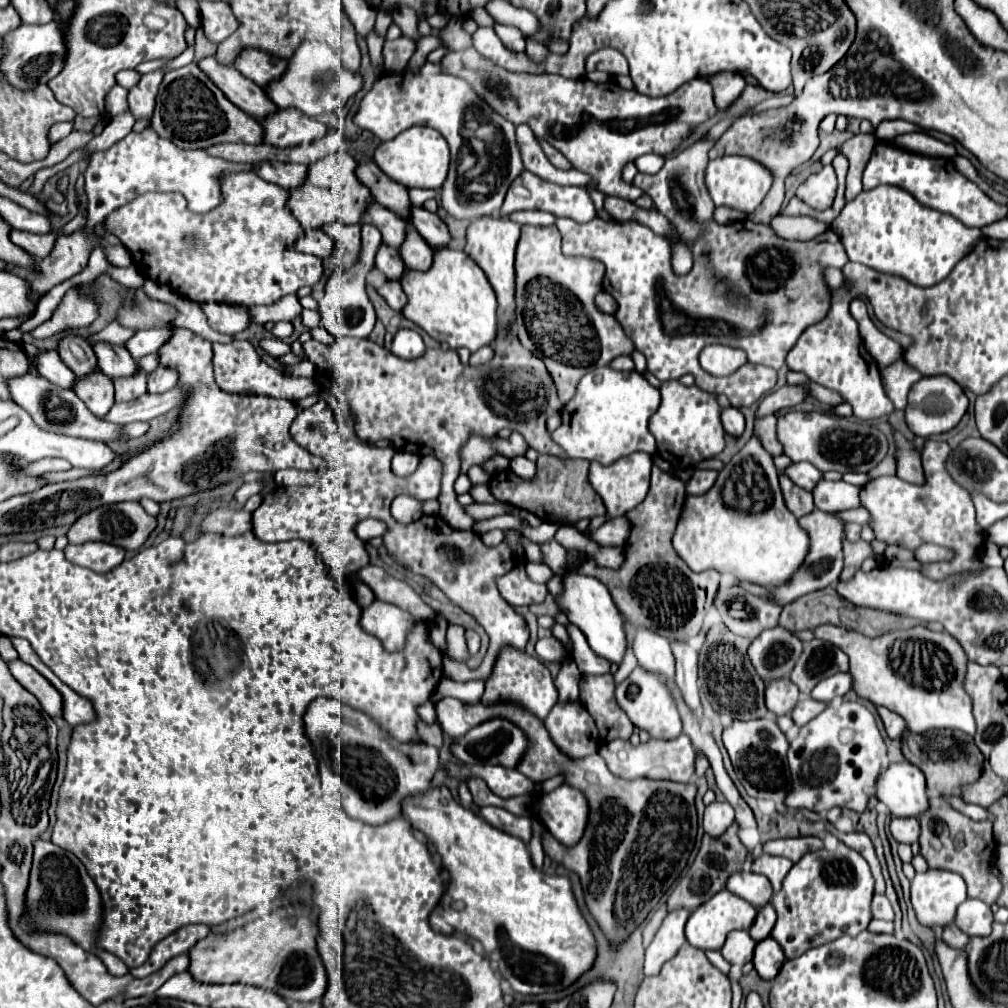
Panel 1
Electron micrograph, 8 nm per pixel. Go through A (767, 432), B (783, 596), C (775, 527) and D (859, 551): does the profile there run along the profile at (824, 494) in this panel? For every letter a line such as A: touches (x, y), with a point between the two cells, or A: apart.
A: apart
B: touches (825, 512)
C: apart
D: apart

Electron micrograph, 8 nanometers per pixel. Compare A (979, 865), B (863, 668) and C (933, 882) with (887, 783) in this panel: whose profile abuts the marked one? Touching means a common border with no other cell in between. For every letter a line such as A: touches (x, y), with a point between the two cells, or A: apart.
A: touches (927, 809)
B: apart
C: apart

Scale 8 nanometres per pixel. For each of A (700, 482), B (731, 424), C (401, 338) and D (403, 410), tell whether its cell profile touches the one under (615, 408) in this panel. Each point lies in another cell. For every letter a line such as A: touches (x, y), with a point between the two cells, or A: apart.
A: apart
B: apart
C: apart
D: touches (558, 445)

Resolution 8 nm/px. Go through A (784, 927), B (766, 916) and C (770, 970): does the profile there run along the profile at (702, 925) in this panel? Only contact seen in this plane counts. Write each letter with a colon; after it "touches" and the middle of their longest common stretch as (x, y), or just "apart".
A: apart
B: touches (753, 921)
C: apart

